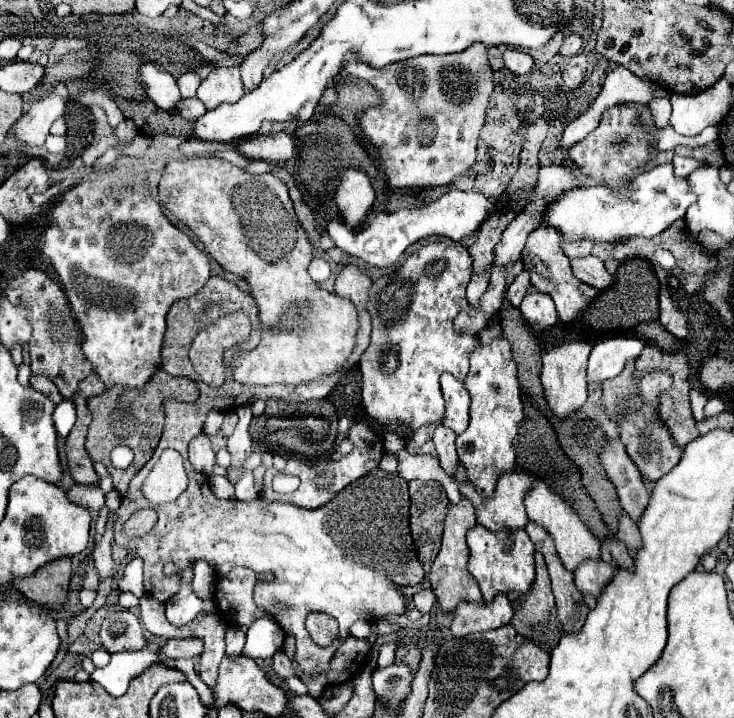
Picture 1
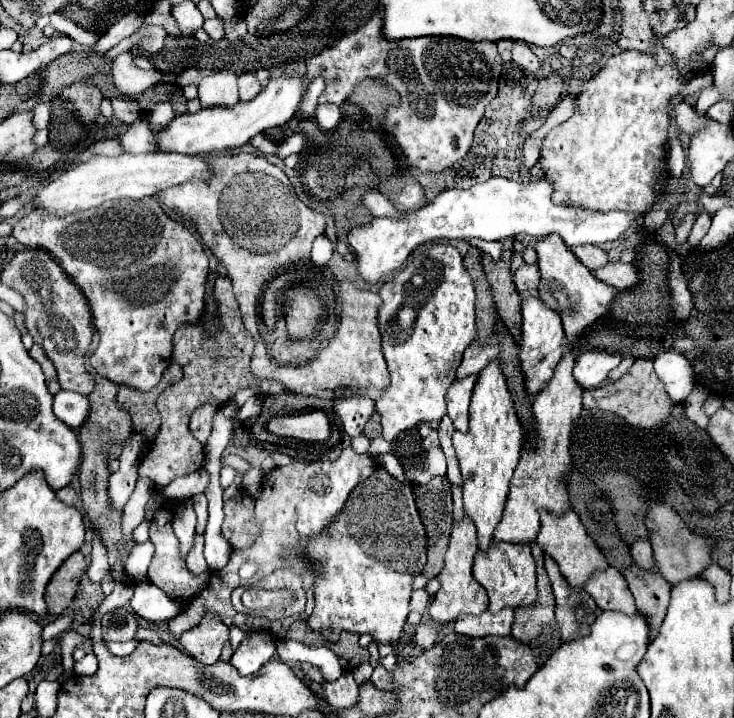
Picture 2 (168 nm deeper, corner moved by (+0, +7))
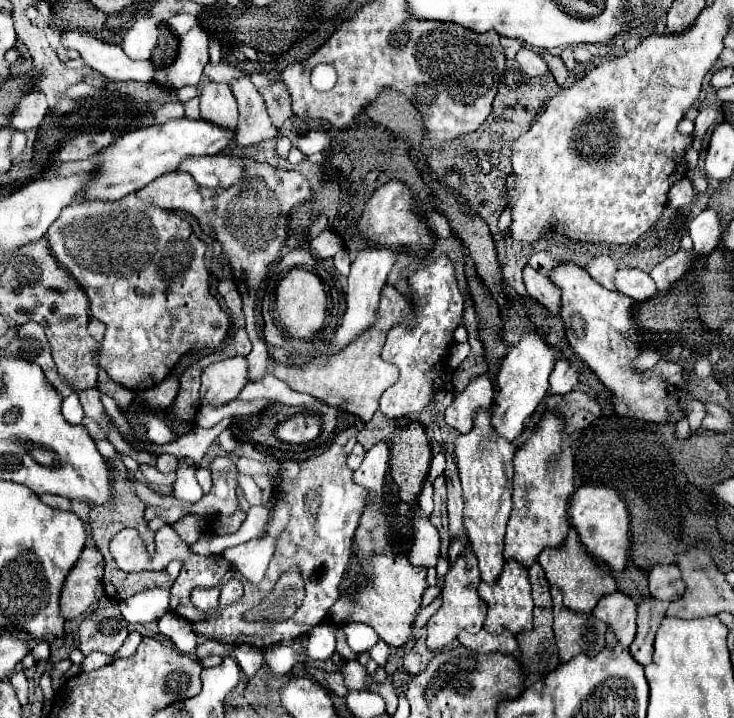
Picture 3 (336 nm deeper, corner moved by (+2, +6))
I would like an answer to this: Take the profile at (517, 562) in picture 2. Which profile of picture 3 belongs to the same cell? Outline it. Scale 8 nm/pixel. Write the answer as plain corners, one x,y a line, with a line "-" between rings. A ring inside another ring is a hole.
506,561
504,571
500,575
500,581
496,581
494,585
486,585
482,581
480,587
478,587
478,595
488,605
488,617
486,617
486,623
484,623
486,631
502,633
506,629
506,631
516,635
520,631
532,629
534,602
532,595
530,595
528,571
522,569
522,565
518,565
516,561

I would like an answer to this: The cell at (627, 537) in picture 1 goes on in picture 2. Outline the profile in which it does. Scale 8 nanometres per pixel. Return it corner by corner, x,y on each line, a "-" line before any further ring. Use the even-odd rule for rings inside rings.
634,538
632,544
630,544
630,554
632,554
634,562
640,564
644,570
654,570
656,562
654,562
654,556
652,556
650,540
646,540
646,538

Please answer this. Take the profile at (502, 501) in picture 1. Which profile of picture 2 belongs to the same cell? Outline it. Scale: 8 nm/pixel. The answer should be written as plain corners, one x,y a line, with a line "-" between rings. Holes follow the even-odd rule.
566,352
562,360
558,362
552,380
534,396
534,416
536,416
536,428
538,428
538,442
548,442
548,454
540,452
524,452
512,482
510,482
510,492
508,500
502,512
502,518
494,530
494,538
502,542
534,542
538,528
540,528
540,518
538,518
538,508
546,508
554,514
562,514
570,502
568,502
568,492
564,486
564,476
570,470
570,432
572,432
572,422
578,418
582,412
582,392
580,384
574,380
572,370
576,364
576,354

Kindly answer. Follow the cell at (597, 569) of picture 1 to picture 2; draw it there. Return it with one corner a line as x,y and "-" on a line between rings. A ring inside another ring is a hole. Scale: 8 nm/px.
614,566
594,572
584,582
584,590
596,600
600,610
620,610
624,614
636,614
632,592
620,570

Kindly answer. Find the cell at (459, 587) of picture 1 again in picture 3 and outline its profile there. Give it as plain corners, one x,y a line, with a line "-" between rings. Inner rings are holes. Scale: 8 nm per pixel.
466,547
462,551
460,559
456,561
456,565
450,567
450,571
444,577
444,585
442,585
444,603
442,603
442,607
438,609
438,613
432,615
432,619
426,625
426,629
428,629
428,637
426,637
428,649
438,651
442,647
448,647
450,643
456,641
456,637
462,629
468,631
468,633
478,633
482,629
484,619
486,619
486,605
476,593
478,583
480,583
480,571
478,571
478,565
476,565
476,557
472,555
472,549

